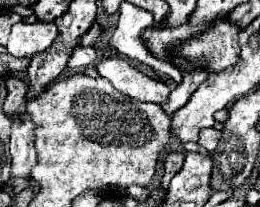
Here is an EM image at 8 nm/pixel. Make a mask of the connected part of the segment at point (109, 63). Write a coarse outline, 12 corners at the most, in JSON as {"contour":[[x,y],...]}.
{"contour":[[124,59],[96,71],[132,99],[164,105],[168,85],[136,71]]}

